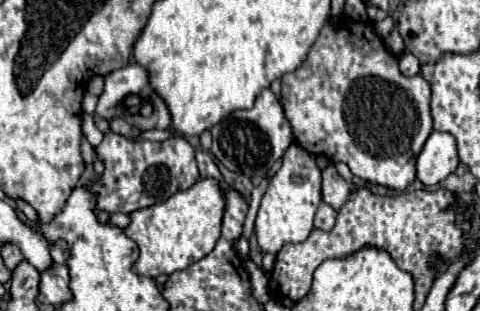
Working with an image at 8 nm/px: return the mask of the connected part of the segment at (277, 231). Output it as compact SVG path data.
M291 144L283 154L283 164L273 176L261 198L255 218L255 236L263 252L277 254L287 242L303 242L313 230L313 216L321 204L321 170L315 156L297 144Z

